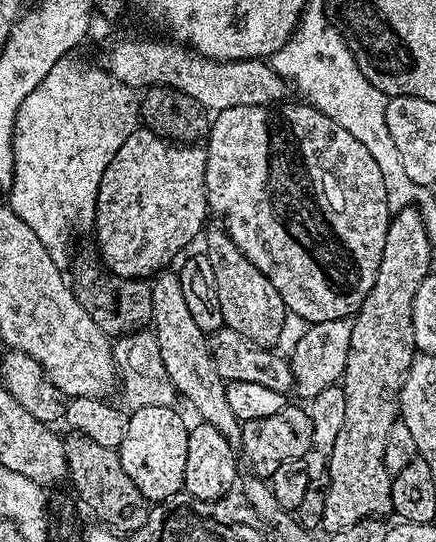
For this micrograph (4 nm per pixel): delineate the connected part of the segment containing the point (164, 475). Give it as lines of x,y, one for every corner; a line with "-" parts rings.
144,406
133,409
129,417
124,442
117,448
128,478
136,482
136,490
151,502
165,502
179,495
184,488
184,466
188,462
190,437
190,430
181,421
179,409
174,406

